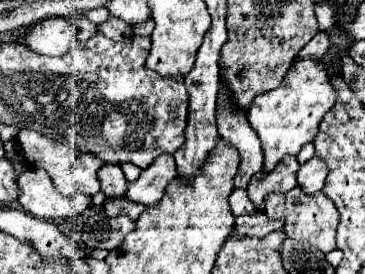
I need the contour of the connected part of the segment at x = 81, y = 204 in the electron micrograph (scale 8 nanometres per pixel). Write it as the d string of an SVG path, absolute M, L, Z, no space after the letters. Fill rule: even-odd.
M27 169L17 179L17 185L21 191L17 199L21 203L21 209L39 219L75 217L83 213L91 203L91 197L83 193L61 195L43 169Z

